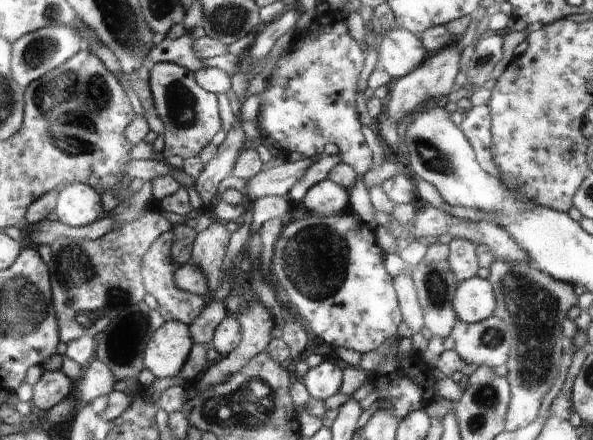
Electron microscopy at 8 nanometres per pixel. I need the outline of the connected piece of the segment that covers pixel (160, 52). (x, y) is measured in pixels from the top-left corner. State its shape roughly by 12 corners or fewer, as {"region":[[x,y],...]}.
{"region":[[191,34],[165,37],[151,50],[151,62],[175,62],[194,73],[203,59]]}

